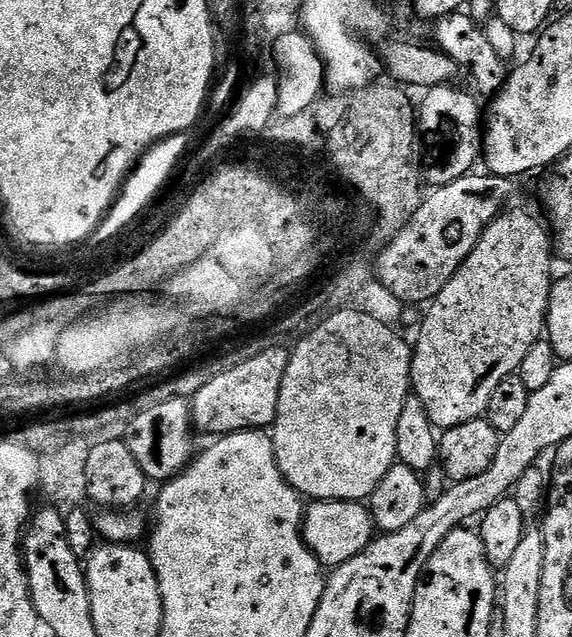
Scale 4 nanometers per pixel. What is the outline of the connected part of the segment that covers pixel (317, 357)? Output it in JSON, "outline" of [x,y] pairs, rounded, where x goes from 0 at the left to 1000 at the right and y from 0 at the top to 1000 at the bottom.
{"outline":[[[593,487],[582,488],[575,493],[573,502],[566,509],[552,510],[544,515],[530,527],[531,534],[519,542],[517,551],[514,549],[503,559],[503,578],[500,586],[493,592],[493,611],[490,612],[490,622],[486,623],[486,648],[483,650],[483,662],[476,666],[472,672],[472,681],[476,684],[476,697],[479,699],[479,711],[483,713],[483,722],[486,724],[486,736],[500,749],[503,760],[514,766],[516,771],[523,771],[526,777],[537,780],[540,785],[551,786],[554,783],[575,783],[577,786],[619,786],[621,790],[642,785],[645,780],[657,776],[657,763],[670,755],[675,749],[675,743],[685,735],[687,727],[694,725],[692,717],[692,688],[696,686],[696,655],[703,655],[703,636],[710,636],[710,630],[717,625],[717,609],[720,606],[720,554],[722,546],[715,543],[712,531],[703,524],[698,526],[696,518],[687,516],[684,512],[670,509],[668,504],[656,502],[654,498],[642,496],[640,491],[622,490],[614,487]]]}

